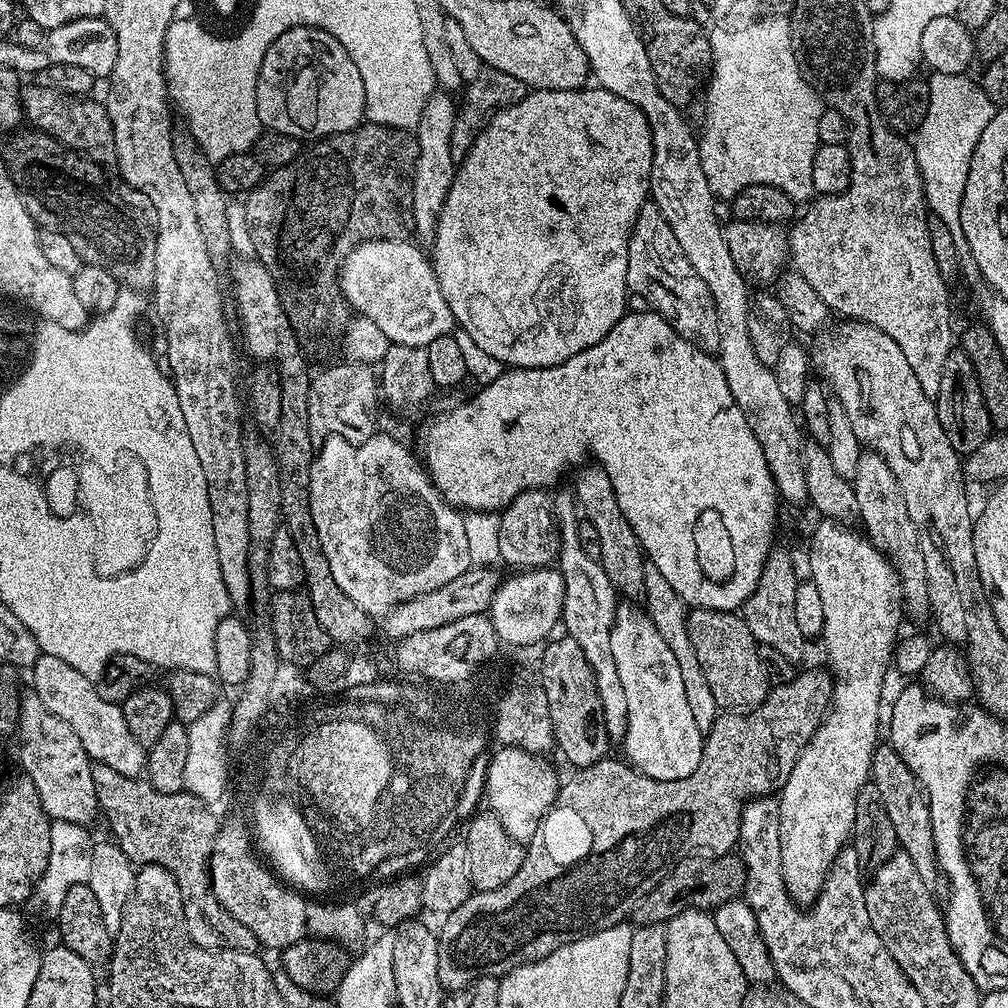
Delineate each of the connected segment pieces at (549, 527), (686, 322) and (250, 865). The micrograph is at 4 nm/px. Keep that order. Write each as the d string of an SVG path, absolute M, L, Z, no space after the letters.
M531 488L520 492L499 513L500 525L498 526L498 554L503 563L513 564L513 569L527 570L529 568L543 568L551 565L560 555L560 537L554 511L554 500L545 489Z
M646 202L636 215L628 243L626 282L629 293L642 294L649 309L674 326L682 338L704 352L715 353L719 349L718 310L714 298L710 298L706 282L694 274L694 266L690 266L690 258L682 254L682 246L678 246L670 222L666 222L662 210L654 203Z
M228 820L219 825L214 838L214 850L208 863L208 869L212 875L212 889L218 898L218 902L229 914L250 934L254 934L257 945L275 950L283 950L291 944L297 944L298 941L305 939L308 932L308 919L306 910L309 901L296 888L289 886L273 871L271 867L254 851L253 837L250 835L250 828L247 823L240 820Z

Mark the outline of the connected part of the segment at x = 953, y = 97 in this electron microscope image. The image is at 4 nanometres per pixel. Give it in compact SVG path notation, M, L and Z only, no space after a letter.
M932 72L927 77L930 86L930 110L926 110L926 118L915 129L916 161L924 183L924 197L928 203L929 213L937 215L956 236L958 244L967 249L968 243L962 234L962 194L966 188L966 174L970 170L970 158L974 154L974 146L978 146L978 138L982 138L982 130L990 126L990 118L997 105L992 103L983 87L971 80L971 75L942 74Z

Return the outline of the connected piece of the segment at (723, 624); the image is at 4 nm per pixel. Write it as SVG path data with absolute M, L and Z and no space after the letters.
M694 608L688 613L688 633L694 654L698 654L698 663L702 665L702 674L706 674L706 682L710 682L714 702L718 702L720 709L747 710L765 700L770 683L759 658L760 645L754 634L750 634L750 626L746 626L743 615Z

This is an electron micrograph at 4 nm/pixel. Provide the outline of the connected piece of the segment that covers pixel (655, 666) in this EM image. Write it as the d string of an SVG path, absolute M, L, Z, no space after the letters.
M617 603L616 621L610 630L614 666L618 666L622 690L626 690L628 725L622 741L623 755L643 776L655 780L690 778L698 770L698 762L702 762L705 733L698 730L686 703L686 689L674 653L645 609L636 604Z

